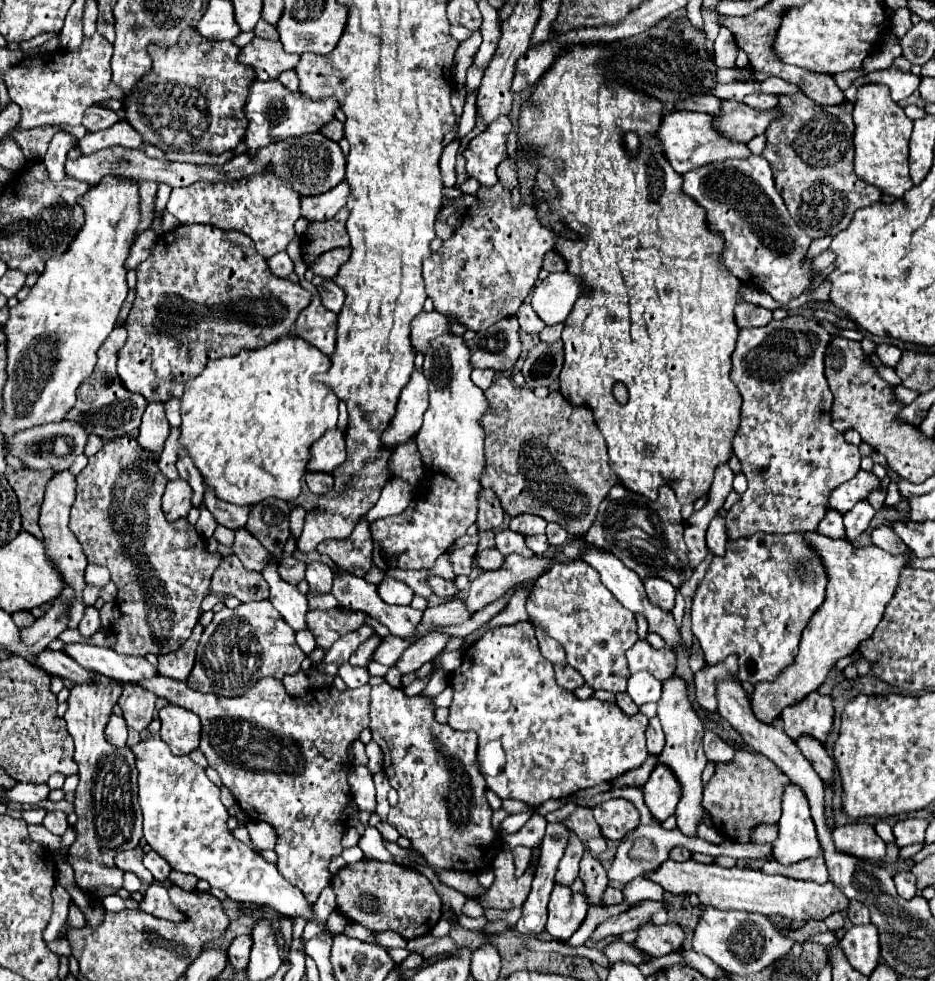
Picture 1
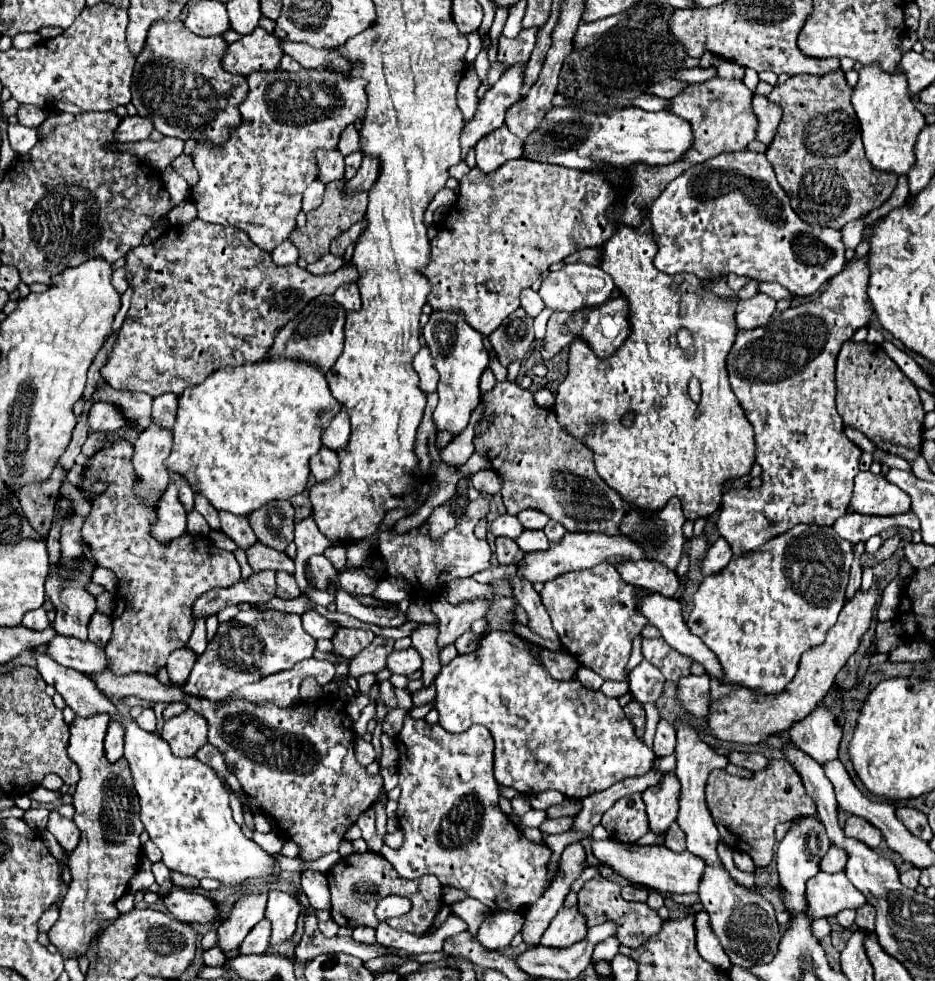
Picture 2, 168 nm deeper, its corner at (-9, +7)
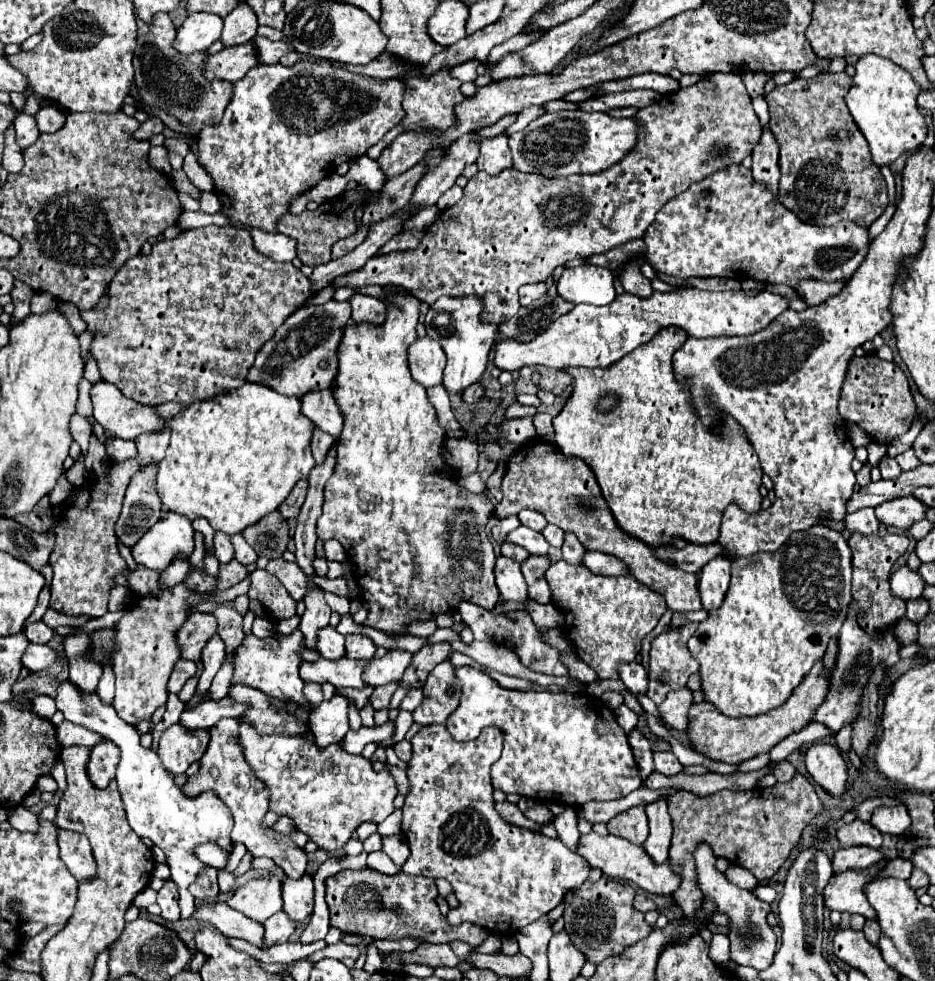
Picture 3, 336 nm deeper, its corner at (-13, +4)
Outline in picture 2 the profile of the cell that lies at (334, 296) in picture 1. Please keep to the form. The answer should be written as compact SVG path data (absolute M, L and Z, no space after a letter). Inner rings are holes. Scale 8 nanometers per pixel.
M345 284L343 288L337 288L335 300L345 308L345 310L359 310L361 308L361 296L357 284Z

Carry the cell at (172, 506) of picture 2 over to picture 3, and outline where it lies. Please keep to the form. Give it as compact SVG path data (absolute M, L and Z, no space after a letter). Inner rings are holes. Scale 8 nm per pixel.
M167 511L131 549L137 563L163 571L175 555L193 553L193 527L185 515Z

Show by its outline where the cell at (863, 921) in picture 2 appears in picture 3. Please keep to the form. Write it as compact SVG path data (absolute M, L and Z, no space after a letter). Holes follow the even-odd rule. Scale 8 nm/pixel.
M867 919L867 921L865 921L865 927L863 927L863 933L865 933L865 937L867 937L873 945L877 945L877 943L879 943L879 935L881 935L879 921L877 921L877 919Z

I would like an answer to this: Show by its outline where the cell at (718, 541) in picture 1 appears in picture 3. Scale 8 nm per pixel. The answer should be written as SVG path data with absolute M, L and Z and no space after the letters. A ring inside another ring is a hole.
M717 555L707 567L701 569L701 581L699 581L699 593L703 601L703 609L711 611L723 603L723 597L729 587L731 577L731 559L725 555Z

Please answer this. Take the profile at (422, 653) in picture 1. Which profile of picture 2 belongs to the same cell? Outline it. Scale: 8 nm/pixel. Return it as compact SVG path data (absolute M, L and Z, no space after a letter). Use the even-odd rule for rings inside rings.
M407 648L407 650L393 650L387 656L387 666L389 672L393 674L401 674L401 676L411 676L415 670L421 668L421 656L419 652L415 652L415 648Z

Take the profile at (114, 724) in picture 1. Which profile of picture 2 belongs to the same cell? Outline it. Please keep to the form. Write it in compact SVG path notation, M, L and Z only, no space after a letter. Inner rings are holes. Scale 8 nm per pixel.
M109 724L105 734L105 756L113 764L121 758L121 754L123 754L123 728L119 728L119 724Z

